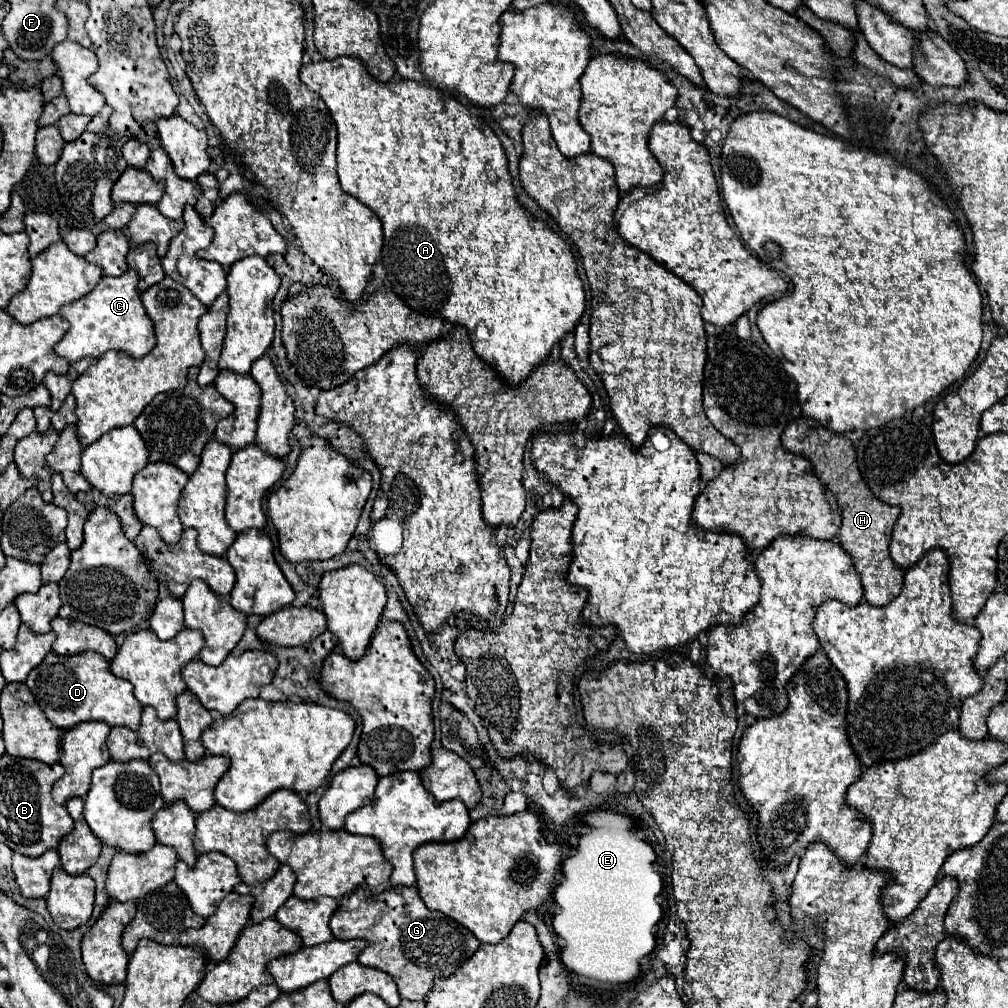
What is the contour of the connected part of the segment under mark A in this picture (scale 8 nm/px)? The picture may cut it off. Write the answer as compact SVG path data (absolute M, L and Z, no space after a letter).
M336 58L336 60L320 60L312 62L308 66L302 66L300 70L300 80L320 98L326 102L336 128L338 128L338 176L342 188L358 198L362 204L366 204L382 222L384 228L384 240L386 246L382 250L382 264L386 270L386 278L390 280L390 286L394 294L410 306L414 312L420 314L436 314L454 326L464 326L472 338L472 348L474 352L488 364L492 370L504 380L506 386L518 386L522 384L530 372L540 366L554 350L554 346L560 346L562 338L570 334L578 320L584 314L584 288L582 280L578 278L576 272L576 262L572 256L570 246L554 234L546 224L534 220L516 200L514 188L512 188L512 178L508 174L508 160L504 154L504 148L496 134L492 132L490 126L484 124L484 120L476 118L468 106L464 106L460 100L454 100L452 96L442 96L438 88L422 84L422 82L412 82L412 80L400 80L400 82L388 82L380 84L376 82L368 72L364 72L364 66L358 58Z

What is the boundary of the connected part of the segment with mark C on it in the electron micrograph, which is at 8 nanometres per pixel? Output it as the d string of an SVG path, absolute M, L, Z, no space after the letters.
M126 270L120 278L102 276L90 294L86 294L82 300L76 300L74 304L66 304L60 316L70 324L70 328L66 330L64 338L54 346L54 352L68 362L78 362L86 356L100 358L110 350L124 352L130 358L146 356L154 348L156 338L136 286L138 274L130 270Z

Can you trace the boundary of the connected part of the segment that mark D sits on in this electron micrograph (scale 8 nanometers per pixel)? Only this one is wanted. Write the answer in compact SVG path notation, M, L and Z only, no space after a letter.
M94 652L78 654L78 656L58 656L50 654L38 668L34 668L26 680L30 692L34 692L38 706L44 710L48 720L60 730L70 730L78 722L98 720L110 726L126 726L136 730L140 724L142 706L134 700L130 684L126 680L118 680L106 660Z

